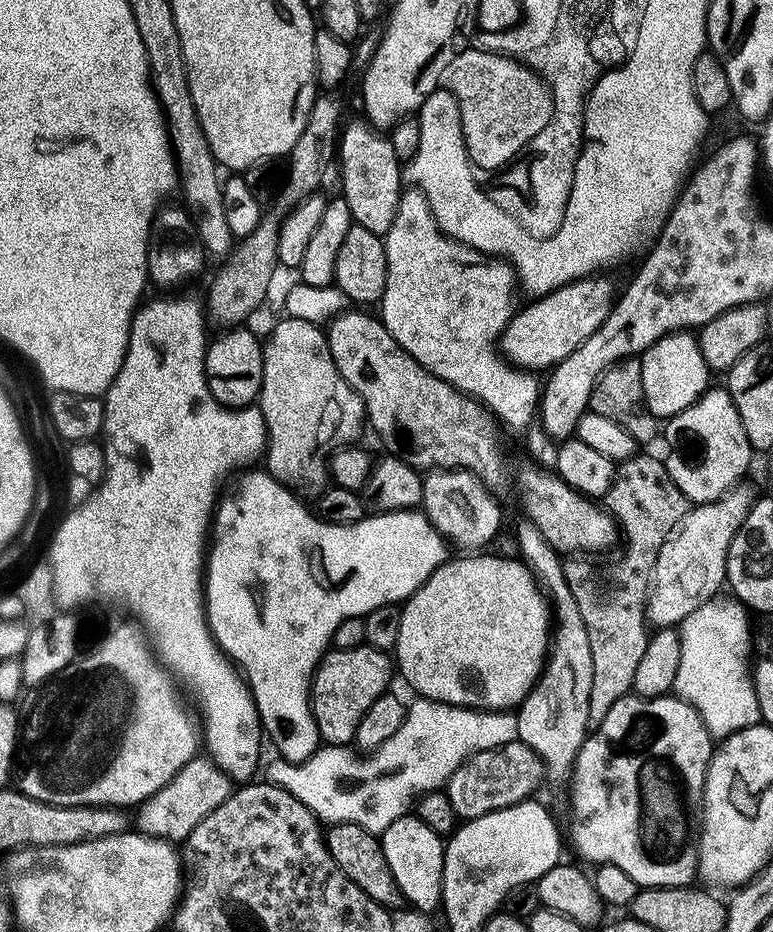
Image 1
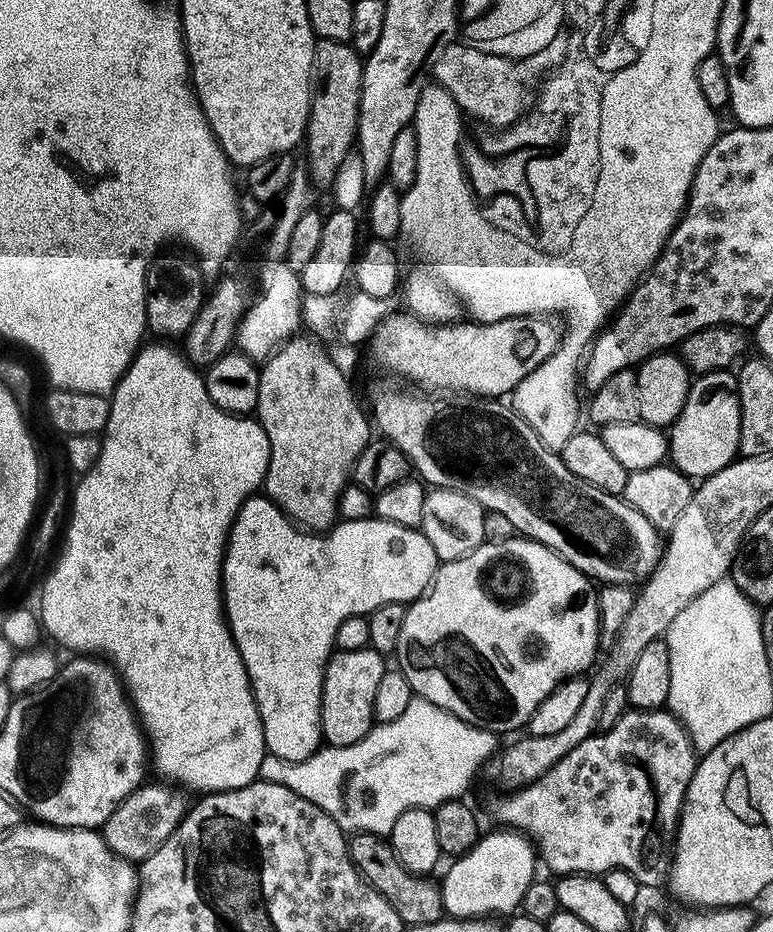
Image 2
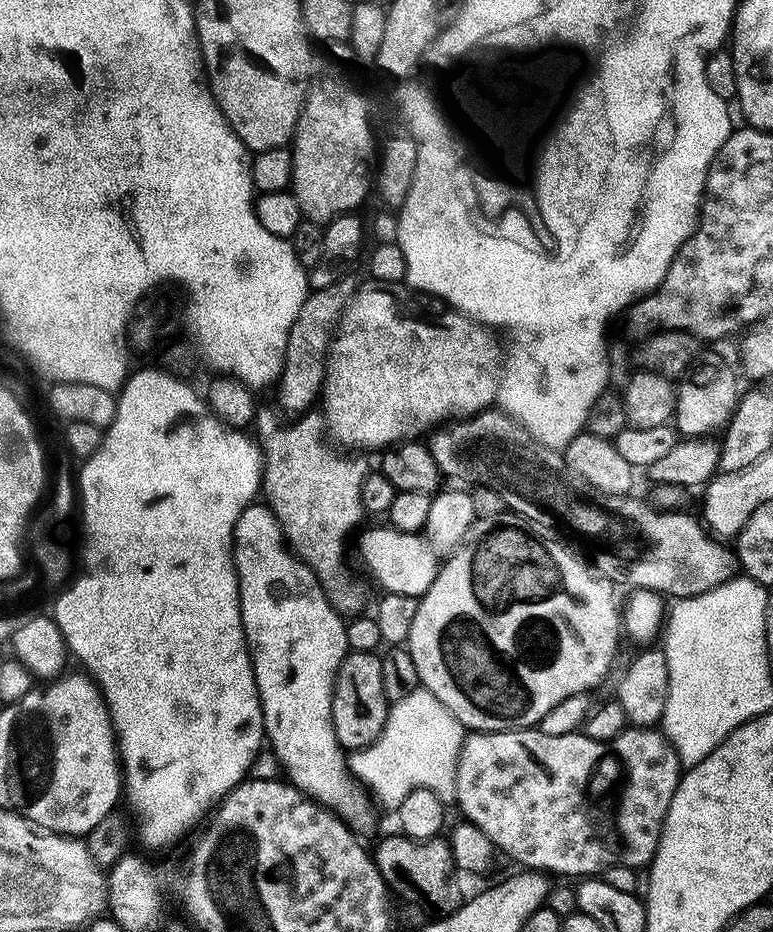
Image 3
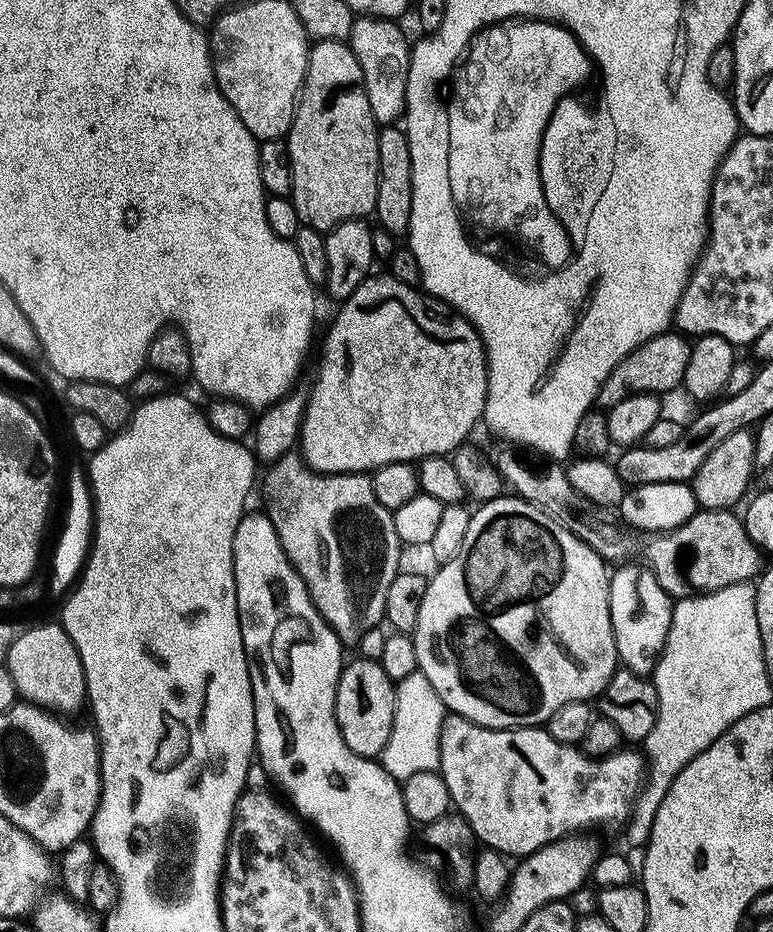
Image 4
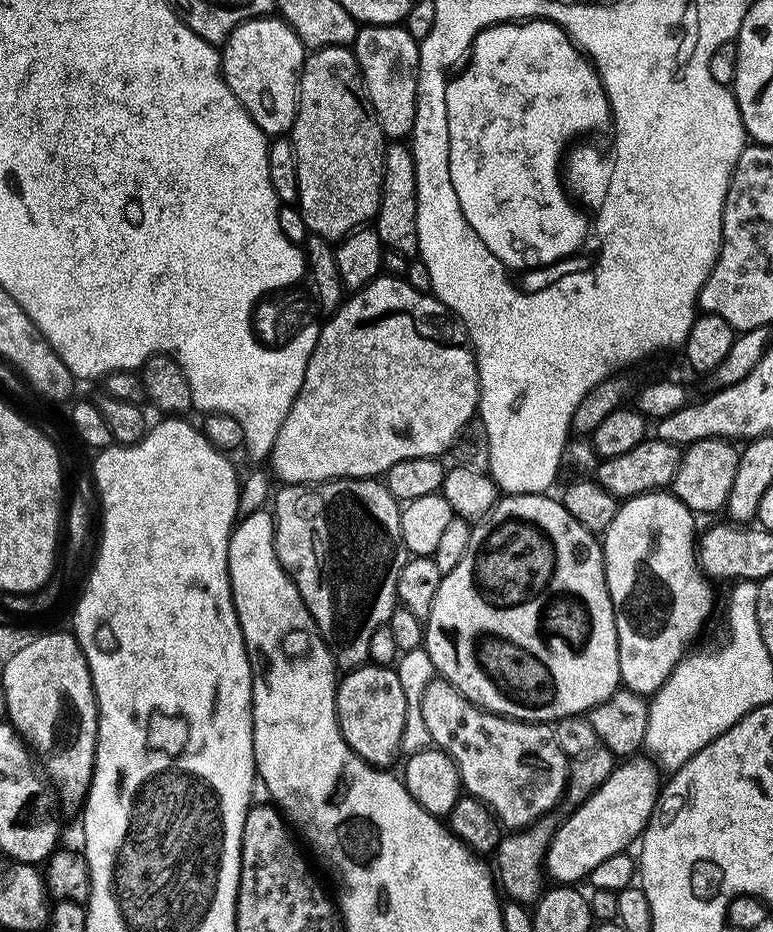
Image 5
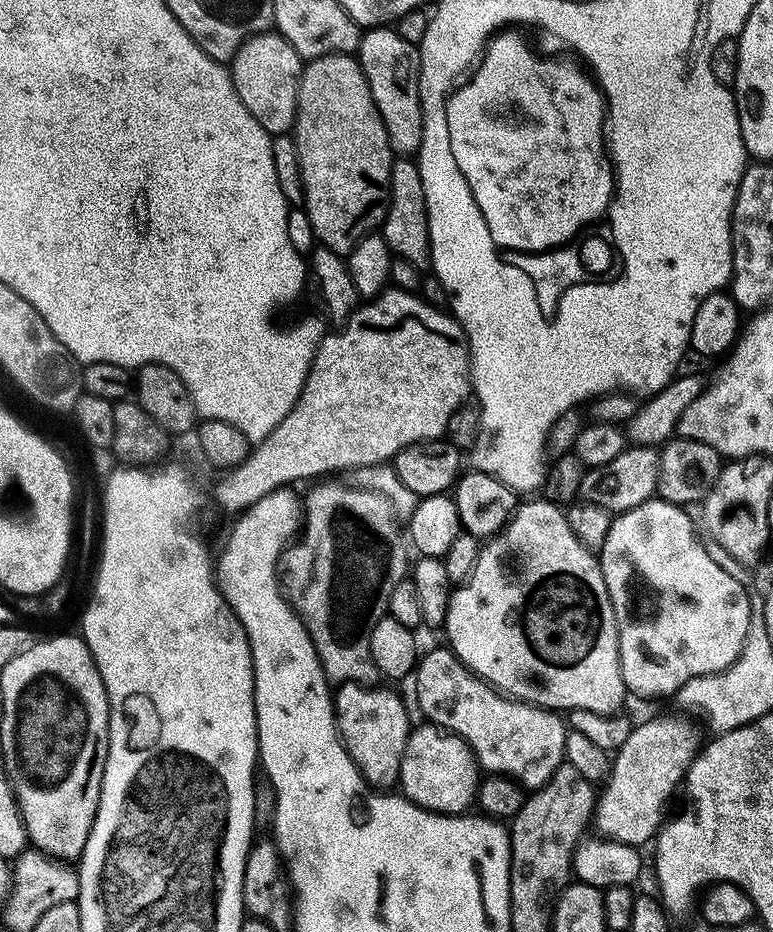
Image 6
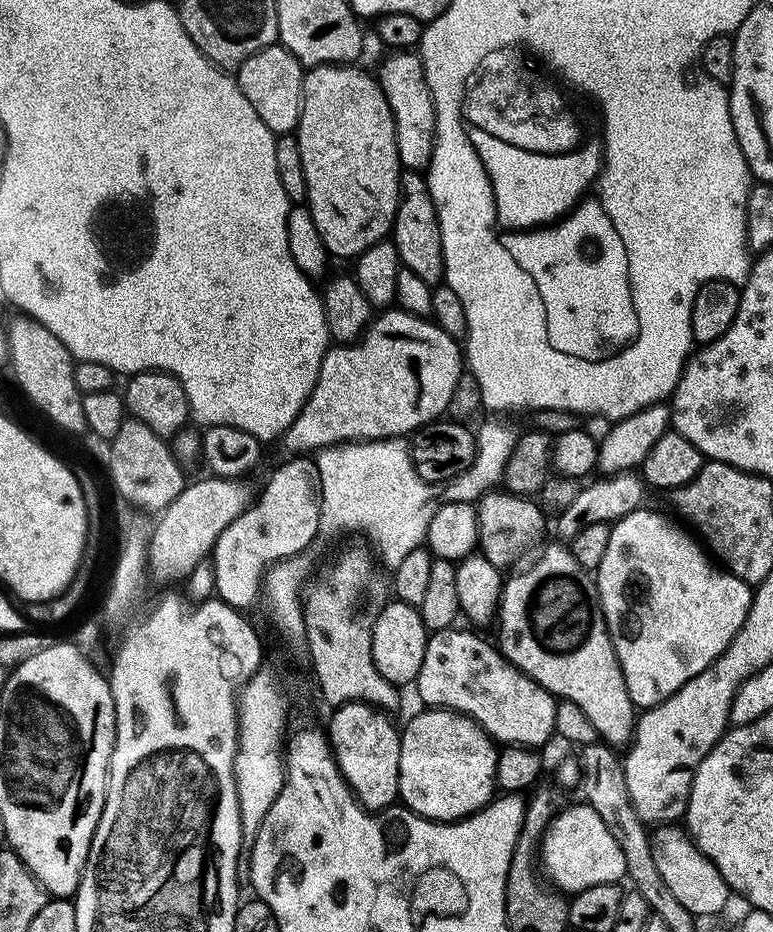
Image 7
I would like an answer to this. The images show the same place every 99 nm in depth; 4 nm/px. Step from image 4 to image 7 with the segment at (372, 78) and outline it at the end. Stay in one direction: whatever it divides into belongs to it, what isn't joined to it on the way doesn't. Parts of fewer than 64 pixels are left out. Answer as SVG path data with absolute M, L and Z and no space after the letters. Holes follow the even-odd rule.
M396 50L388 55L392 56L385 58L384 65L378 71L378 79L394 114L398 158L405 169L424 170L432 161L432 151L436 145L436 111L430 86L426 82L424 64L412 50Z

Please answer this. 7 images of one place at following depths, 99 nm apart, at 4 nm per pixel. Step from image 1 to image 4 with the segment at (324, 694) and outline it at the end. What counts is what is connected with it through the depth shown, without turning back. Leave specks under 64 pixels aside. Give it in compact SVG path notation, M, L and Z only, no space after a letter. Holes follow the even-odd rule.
M349 659L340 669L340 681L336 687L336 721L346 746L350 746L354 754L376 758L386 746L394 726L396 685L386 670L382 670L379 660L355 659Z

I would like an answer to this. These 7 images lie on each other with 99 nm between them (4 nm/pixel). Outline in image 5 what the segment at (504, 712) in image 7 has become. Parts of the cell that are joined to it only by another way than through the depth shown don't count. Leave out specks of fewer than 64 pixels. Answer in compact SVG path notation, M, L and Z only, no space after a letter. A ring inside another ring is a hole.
M439 678L432 679L426 686L420 709L429 741L456 763L463 791L481 800L495 814L501 829L529 828L541 816L549 815L559 800L565 799L569 757L558 746L553 729L547 723L512 720L508 716L488 712L470 702L470 698L462 695L450 682Z

